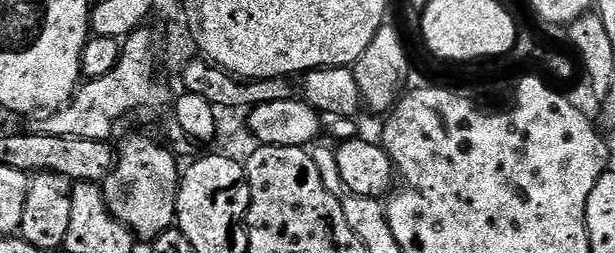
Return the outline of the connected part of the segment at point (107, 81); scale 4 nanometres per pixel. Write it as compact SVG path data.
M141 27L123 38L120 58L110 75L85 80L72 100L49 112L38 129L46 135L111 142L116 124L126 120L135 109L144 109L147 105L152 109L164 109L167 105L169 108L170 97L168 101L167 87L156 78L156 37L148 27Z

